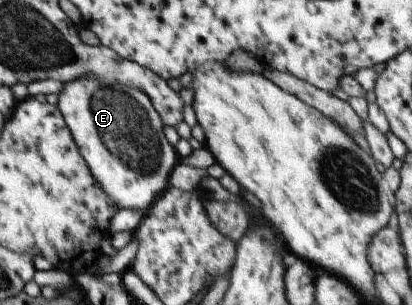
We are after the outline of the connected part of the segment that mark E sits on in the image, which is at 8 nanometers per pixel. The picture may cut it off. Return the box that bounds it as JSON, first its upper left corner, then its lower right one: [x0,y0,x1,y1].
[57,75,179,214]

